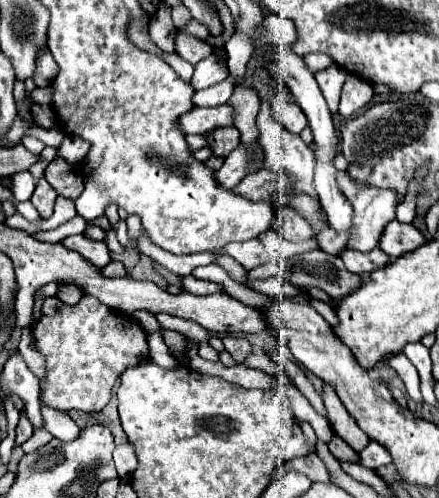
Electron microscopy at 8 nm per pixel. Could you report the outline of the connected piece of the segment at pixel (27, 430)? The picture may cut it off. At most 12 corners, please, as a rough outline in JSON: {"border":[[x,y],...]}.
{"border":[[20,415],[16,425],[16,445],[32,437],[28,417]]}

